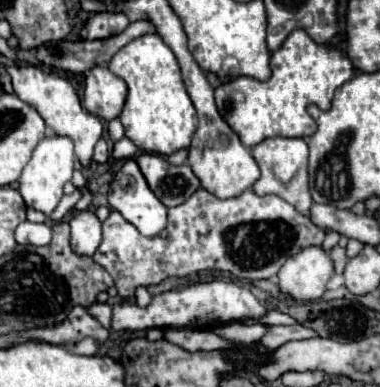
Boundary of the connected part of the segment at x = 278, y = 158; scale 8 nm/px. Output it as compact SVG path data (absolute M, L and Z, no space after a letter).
M267 138L253 146L253 158L261 168L259 180L253 184L255 194L275 194L287 200L299 214L309 216L313 200L307 186L307 144L303 138Z

